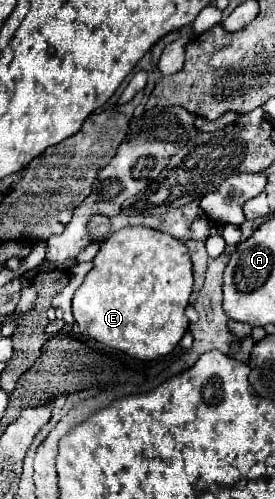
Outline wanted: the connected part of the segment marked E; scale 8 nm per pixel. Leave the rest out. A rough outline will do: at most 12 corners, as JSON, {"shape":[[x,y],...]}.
{"shape":[[124,227],[74,293],[80,333],[134,359],[186,333],[182,241]]}

